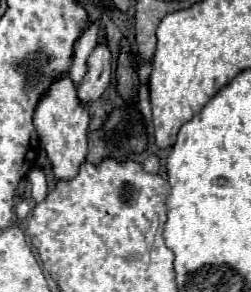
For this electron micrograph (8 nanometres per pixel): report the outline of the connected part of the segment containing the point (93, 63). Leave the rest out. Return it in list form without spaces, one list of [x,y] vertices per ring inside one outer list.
[[[106,37],[98,41],[98,45],[94,47],[86,63],[88,63],[86,79],[82,79],[78,87],[78,97],[82,99],[84,105],[88,105],[90,101],[96,101],[104,93],[110,81],[110,49],[106,43]]]

